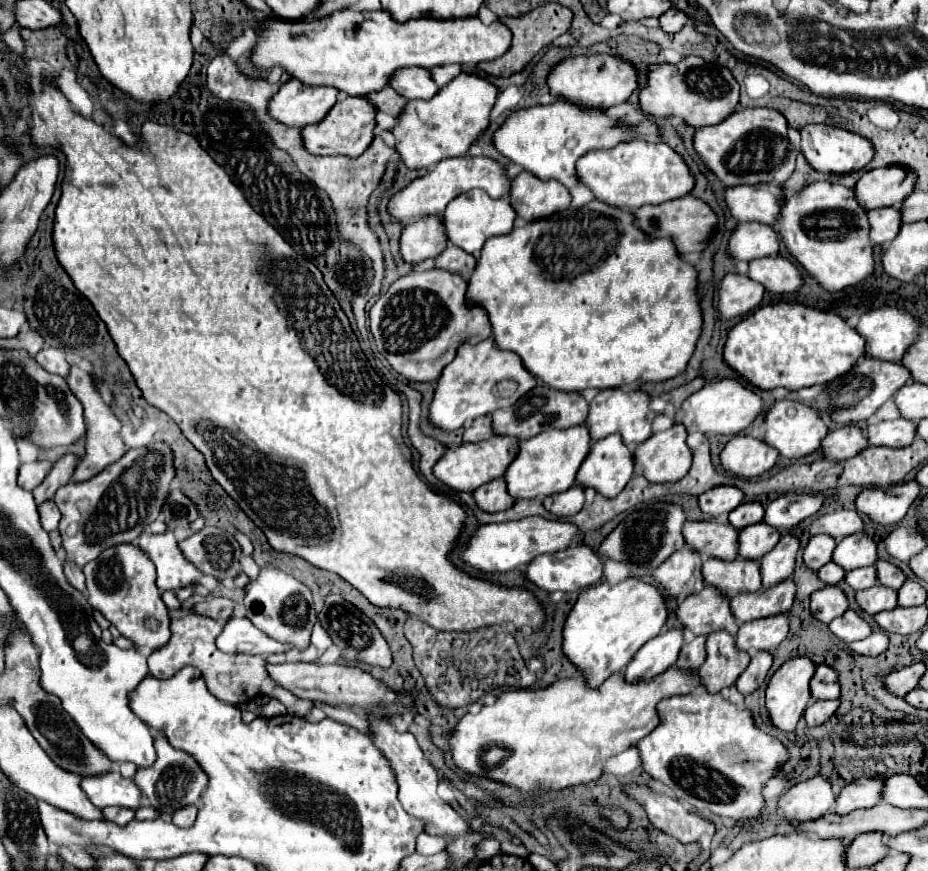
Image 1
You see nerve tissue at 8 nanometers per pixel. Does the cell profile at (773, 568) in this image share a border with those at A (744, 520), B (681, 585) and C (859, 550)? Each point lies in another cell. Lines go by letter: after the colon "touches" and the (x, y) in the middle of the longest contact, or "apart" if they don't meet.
A: apart
B: apart
C: apart

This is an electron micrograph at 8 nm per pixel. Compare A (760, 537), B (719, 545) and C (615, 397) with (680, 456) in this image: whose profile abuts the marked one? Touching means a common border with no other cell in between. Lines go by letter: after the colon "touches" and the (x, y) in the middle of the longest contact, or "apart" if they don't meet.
A: apart
B: apart
C: touches (643, 441)

